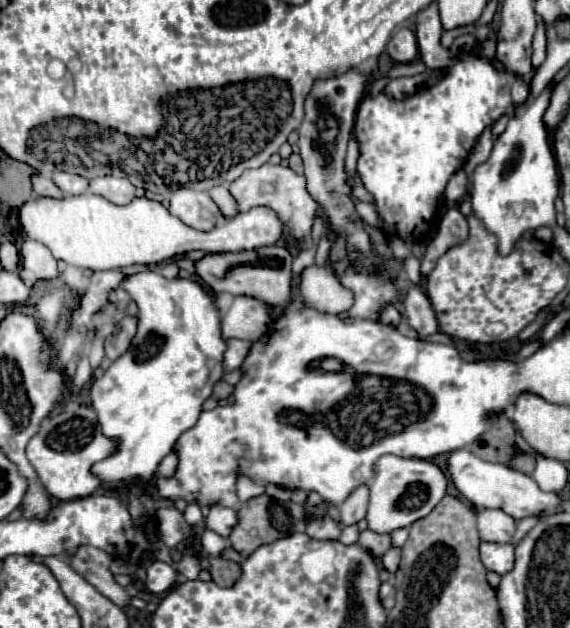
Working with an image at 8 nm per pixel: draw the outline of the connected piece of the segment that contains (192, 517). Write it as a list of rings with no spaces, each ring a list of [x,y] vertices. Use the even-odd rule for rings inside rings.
[[[188,502],[188,504],[186,504],[184,520],[186,520],[188,524],[192,524],[192,526],[196,526],[196,524],[200,524],[200,522],[204,520],[202,510],[200,510],[200,504],[198,504],[198,502]]]

